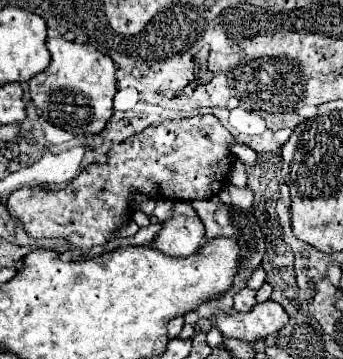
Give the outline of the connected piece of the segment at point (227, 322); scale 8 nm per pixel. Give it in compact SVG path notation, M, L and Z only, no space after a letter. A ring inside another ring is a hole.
M272 300L256 304L250 312L232 310L230 314L226 314L218 310L214 314L214 326L224 336L232 336L242 342L266 338L268 334L278 332L286 322L288 322L286 310Z

